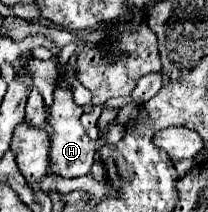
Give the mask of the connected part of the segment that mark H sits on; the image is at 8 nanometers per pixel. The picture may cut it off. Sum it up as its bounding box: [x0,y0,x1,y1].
[50,44,100,178]

